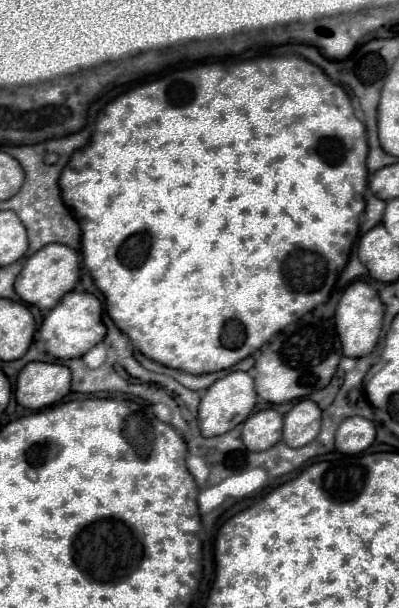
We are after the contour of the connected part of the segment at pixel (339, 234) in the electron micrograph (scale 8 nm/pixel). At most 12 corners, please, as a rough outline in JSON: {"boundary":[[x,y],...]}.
{"boundary":[[304,57],[100,111],[60,175],[142,355],[328,301],[366,129]]}

